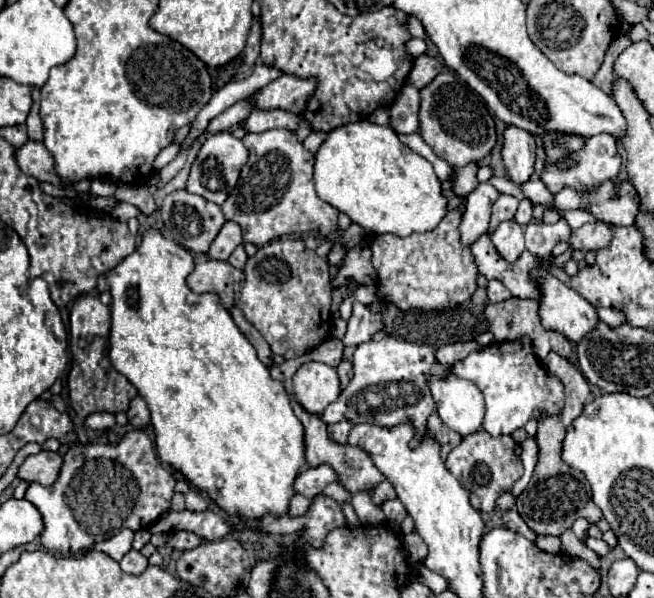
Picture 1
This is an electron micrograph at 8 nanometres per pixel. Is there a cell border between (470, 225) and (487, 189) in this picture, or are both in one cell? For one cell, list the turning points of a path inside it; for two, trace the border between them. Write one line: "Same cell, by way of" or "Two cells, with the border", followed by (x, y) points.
Same cell, by way of (479, 197)

